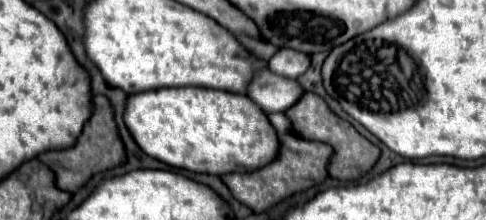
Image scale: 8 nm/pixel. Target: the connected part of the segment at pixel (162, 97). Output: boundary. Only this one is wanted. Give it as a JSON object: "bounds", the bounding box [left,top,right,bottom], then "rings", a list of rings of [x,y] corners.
{"bounds":[124,86,278,176],"rings":[[[186,86],[130,94],[124,108],[124,124],[144,154],[168,166],[200,174],[222,176],[228,172],[252,172],[260,166],[266,166],[266,162],[272,162],[272,158],[278,154],[278,136],[266,114],[258,110],[258,106],[246,98],[246,94],[234,94],[226,90]]]}

